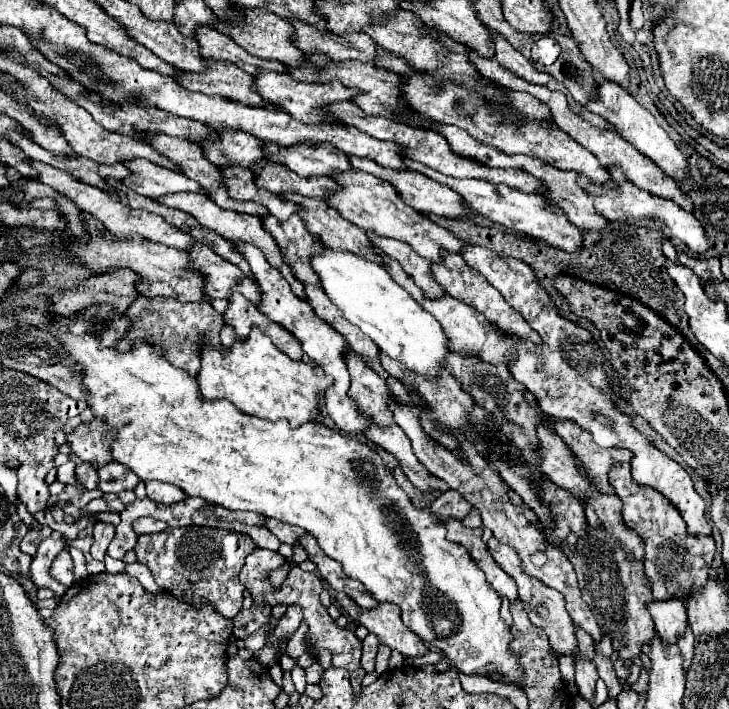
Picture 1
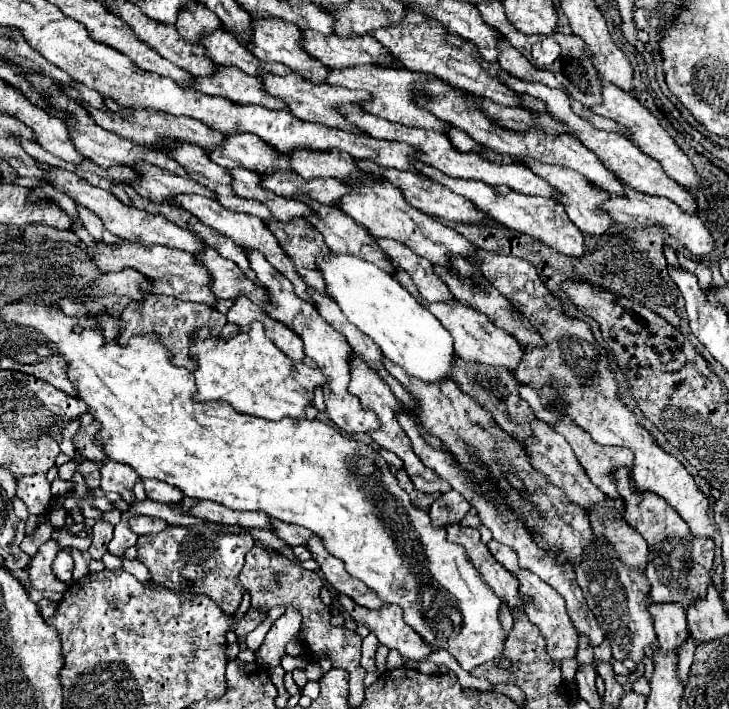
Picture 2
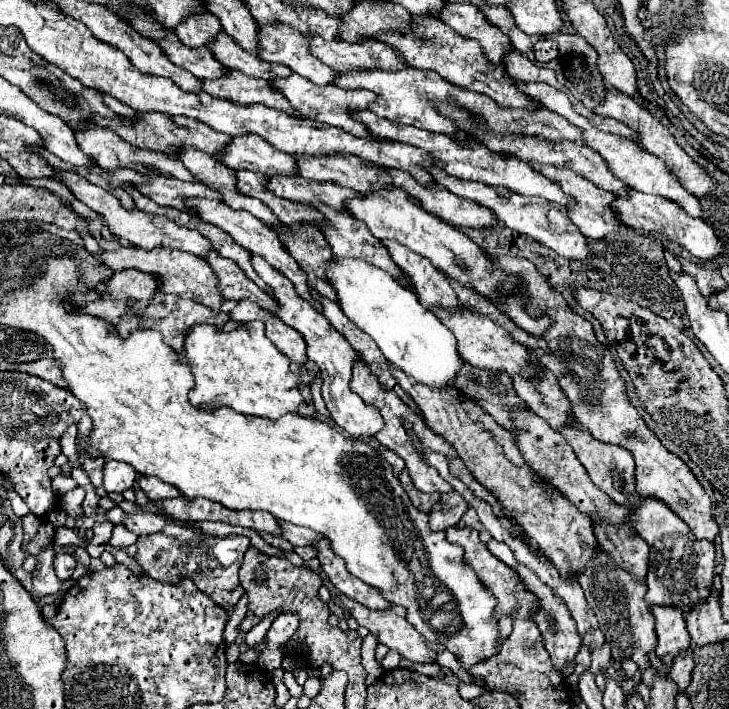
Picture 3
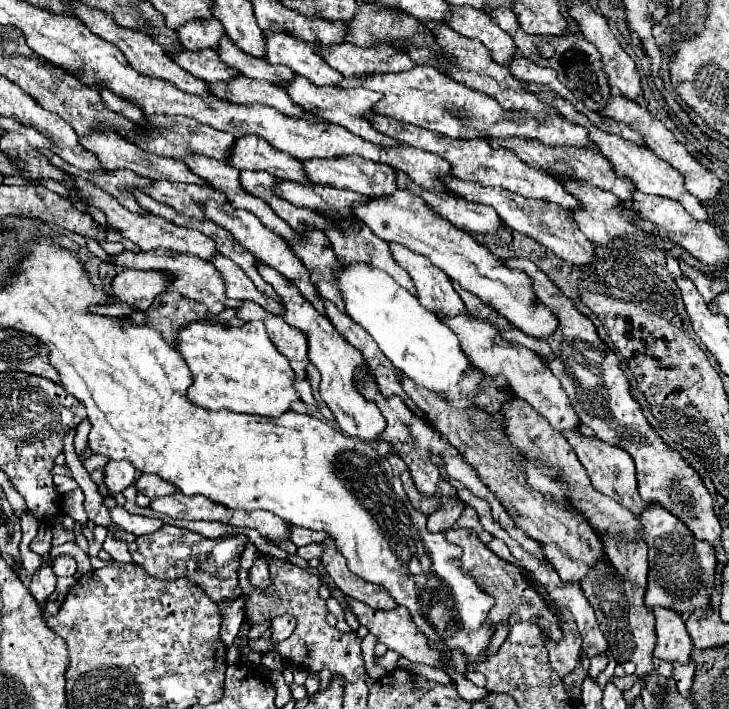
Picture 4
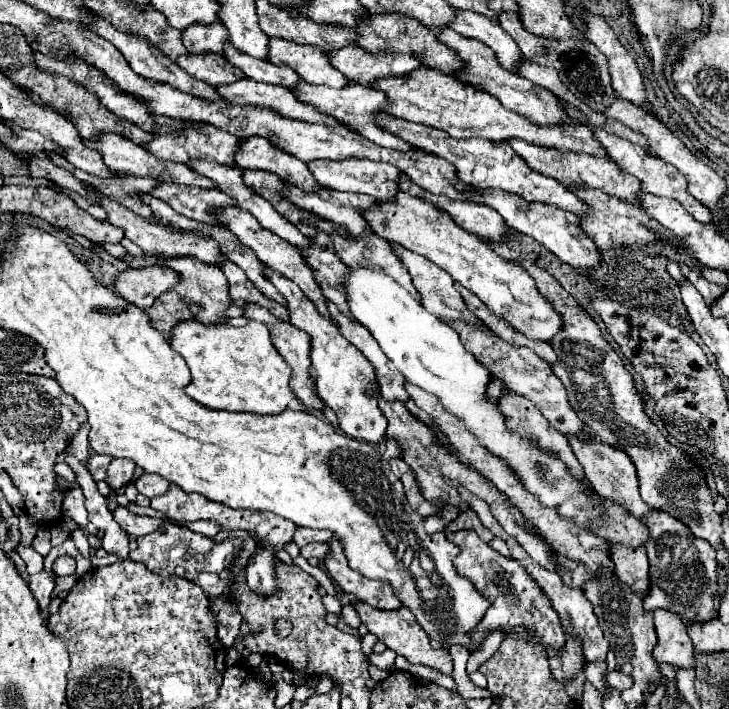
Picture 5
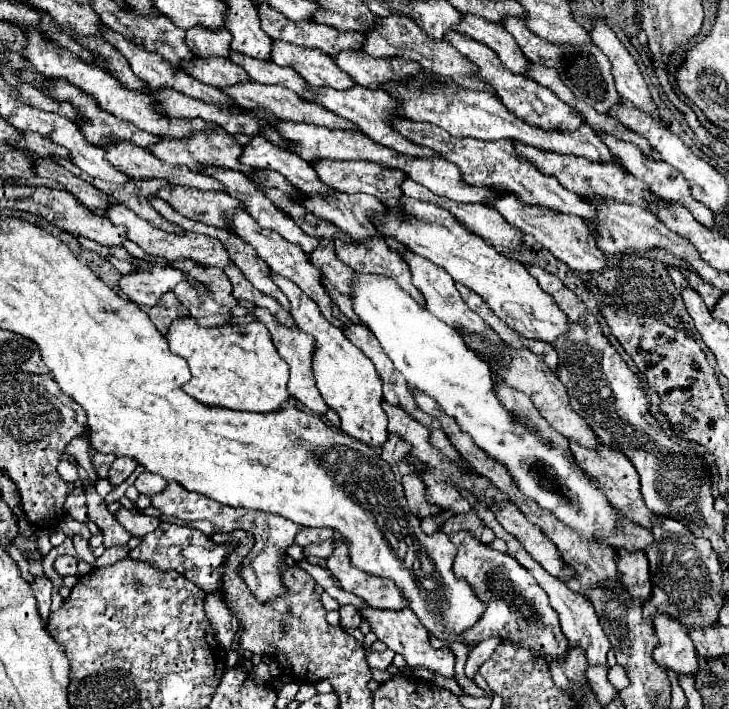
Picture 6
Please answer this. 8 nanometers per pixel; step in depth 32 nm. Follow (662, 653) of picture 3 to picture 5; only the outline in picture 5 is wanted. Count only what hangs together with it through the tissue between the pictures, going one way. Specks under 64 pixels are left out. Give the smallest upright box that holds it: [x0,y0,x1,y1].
[654,612,696,670]

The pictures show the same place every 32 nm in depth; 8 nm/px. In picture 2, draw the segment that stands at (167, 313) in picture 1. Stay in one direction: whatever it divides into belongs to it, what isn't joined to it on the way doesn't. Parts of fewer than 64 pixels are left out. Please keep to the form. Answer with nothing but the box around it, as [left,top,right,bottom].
[118,294,226,370]

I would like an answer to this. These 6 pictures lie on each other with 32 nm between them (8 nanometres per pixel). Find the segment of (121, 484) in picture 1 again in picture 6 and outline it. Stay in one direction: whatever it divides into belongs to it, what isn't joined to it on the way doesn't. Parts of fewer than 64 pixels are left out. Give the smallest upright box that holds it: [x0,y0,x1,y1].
[108,456,136,486]

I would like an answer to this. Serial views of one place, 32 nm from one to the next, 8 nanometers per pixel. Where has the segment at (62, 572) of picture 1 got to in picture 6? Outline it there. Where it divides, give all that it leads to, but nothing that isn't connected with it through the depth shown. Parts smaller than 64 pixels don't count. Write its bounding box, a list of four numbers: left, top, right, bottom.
[54,556,78,576]

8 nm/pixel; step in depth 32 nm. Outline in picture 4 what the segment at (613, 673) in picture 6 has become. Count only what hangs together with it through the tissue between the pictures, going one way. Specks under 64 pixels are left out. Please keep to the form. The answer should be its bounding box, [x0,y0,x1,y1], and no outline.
[609,675,638,691]

